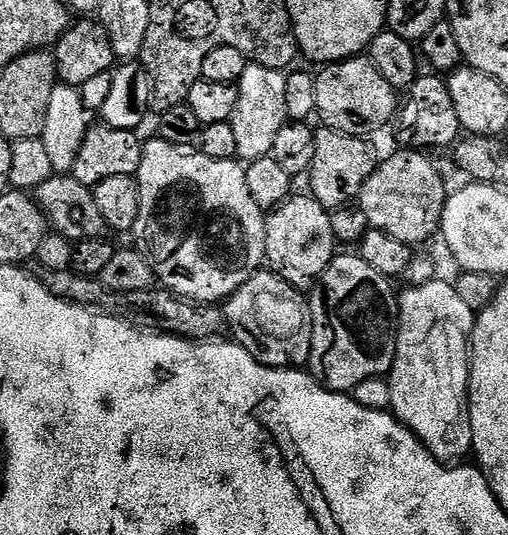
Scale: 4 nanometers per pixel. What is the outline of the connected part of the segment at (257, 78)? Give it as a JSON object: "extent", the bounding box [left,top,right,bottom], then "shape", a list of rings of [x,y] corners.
{"extent":[229,63,288,162],"shape":[[[248,63],[245,74],[241,74],[237,85],[237,106],[229,121],[233,126],[233,135],[237,138],[237,157],[240,161],[250,162],[271,155],[277,130],[281,130],[281,126],[288,123],[285,110],[286,81],[287,77],[282,71],[267,69],[255,63]]]}

